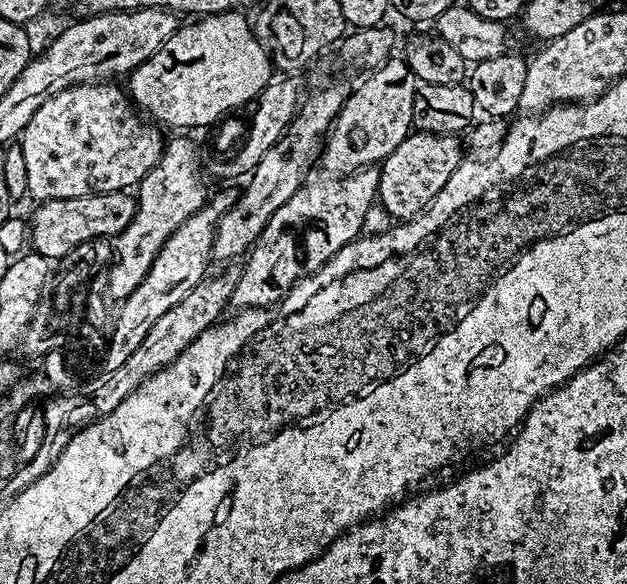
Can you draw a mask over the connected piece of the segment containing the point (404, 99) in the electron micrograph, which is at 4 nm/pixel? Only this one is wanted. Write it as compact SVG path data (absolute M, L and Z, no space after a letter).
M390 57L385 63L378 66L355 90L348 93L346 101L343 102L342 110L335 118L324 143L324 150L321 155L321 164L329 171L330 175L342 176L354 174L361 169L368 169L382 163L389 156L389 153L401 144L410 133L412 133L413 122L413 101L416 99L416 92L419 81L412 72L407 61L402 57Z

